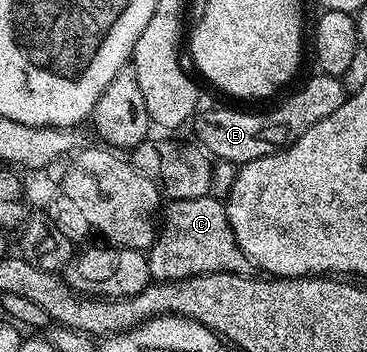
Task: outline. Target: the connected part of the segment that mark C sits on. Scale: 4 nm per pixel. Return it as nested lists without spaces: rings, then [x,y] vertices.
[[[209,196],[195,198],[194,200],[169,201],[162,210],[162,225],[156,235],[156,241],[152,243],[152,249],[147,251],[148,263],[153,279],[157,282],[177,282],[203,274],[248,274],[250,263],[238,240],[234,240],[234,232],[230,228],[228,213],[224,202],[219,197]]]

